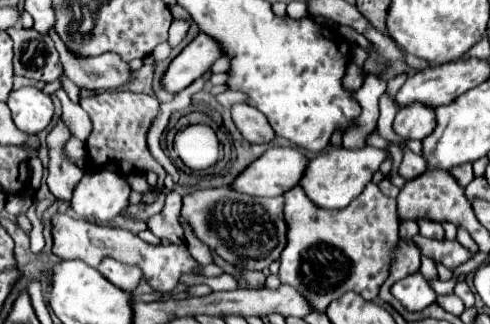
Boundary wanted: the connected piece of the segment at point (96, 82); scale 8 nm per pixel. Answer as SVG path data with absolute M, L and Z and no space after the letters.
M55 29L51 31L51 39L55 41L55 47L61 57L61 65L65 75L77 85L77 87L87 87L87 89L117 89L123 87L133 79L131 67L117 57L117 53L105 53L99 57L75 57L73 53L67 51L67 47L61 43L57 37Z

